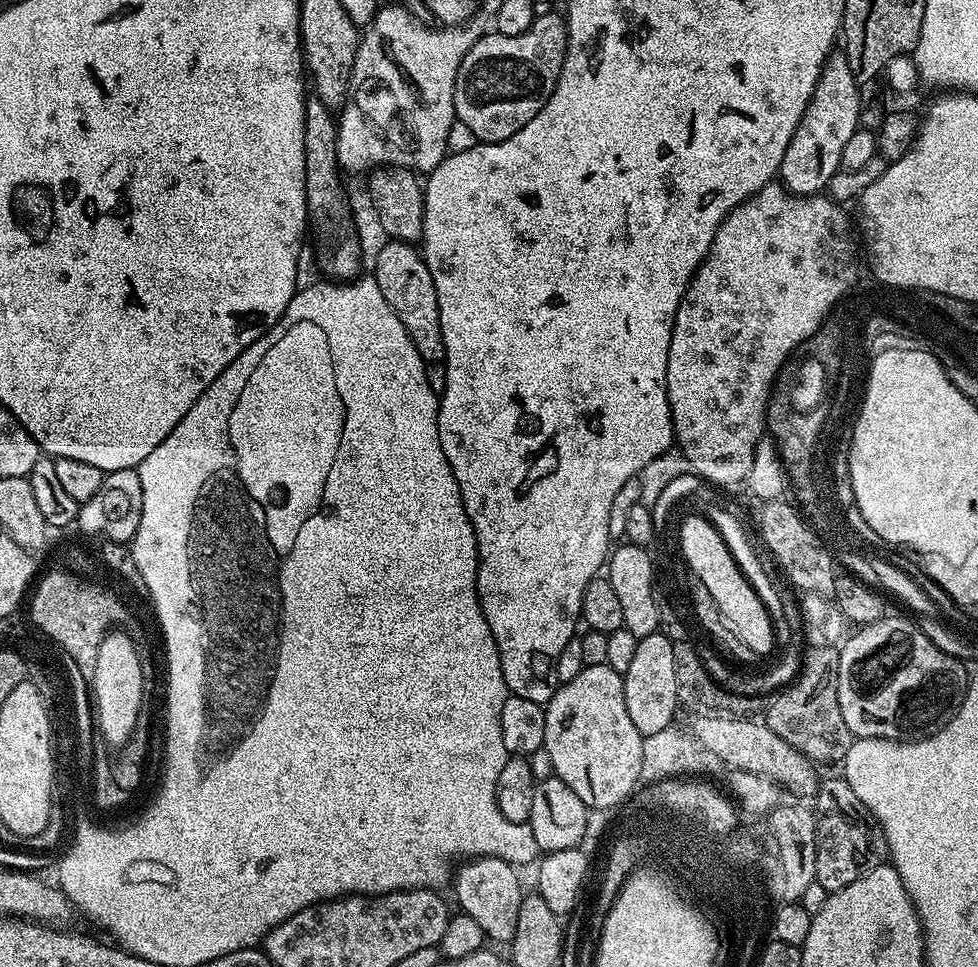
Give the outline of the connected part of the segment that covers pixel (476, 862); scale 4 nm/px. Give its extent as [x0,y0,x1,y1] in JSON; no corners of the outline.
[454,856,522,945]

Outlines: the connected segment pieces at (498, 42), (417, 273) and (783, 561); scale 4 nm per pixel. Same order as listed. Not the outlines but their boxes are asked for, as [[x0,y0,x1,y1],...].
[[454,11,568,144],[374,239,444,364],[760,499,837,598]]

